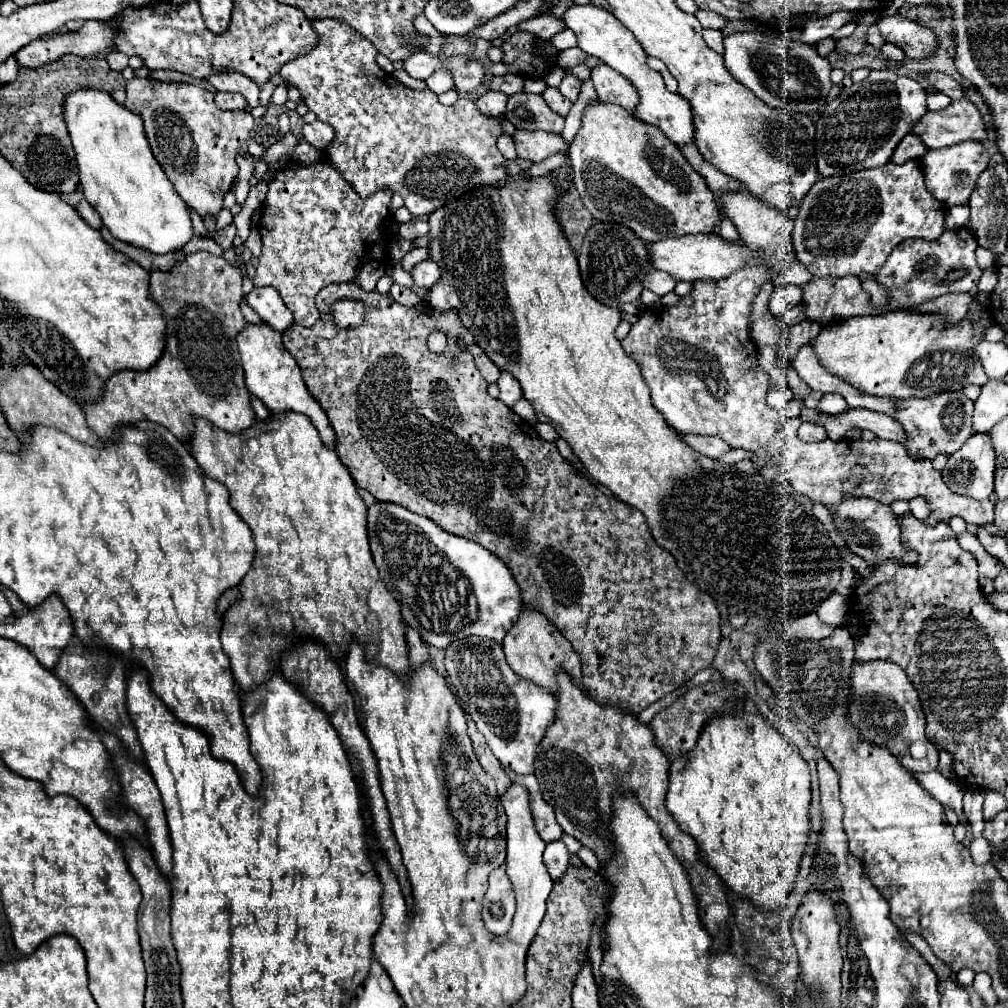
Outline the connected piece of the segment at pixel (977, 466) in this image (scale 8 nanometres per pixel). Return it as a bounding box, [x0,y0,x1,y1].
[942,433,994,501]

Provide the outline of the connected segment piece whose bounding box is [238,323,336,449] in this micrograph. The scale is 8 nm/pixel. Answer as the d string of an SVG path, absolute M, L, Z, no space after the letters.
M264 323L248 325L238 337L238 349L242 355L242 367L244 367L248 391L254 397L258 397L272 415L280 415L280 413L288 413L288 411L306 415L312 421L312 425L316 427L322 443L328 449L336 449L336 433L334 433L324 409L320 409L316 399L308 393L308 389L300 377L300 367L296 365L296 359L282 345L282 335L268 329L268 325L264 325Z

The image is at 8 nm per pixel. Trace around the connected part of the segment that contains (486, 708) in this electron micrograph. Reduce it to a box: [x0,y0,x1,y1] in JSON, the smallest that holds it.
[444,637,556,775]

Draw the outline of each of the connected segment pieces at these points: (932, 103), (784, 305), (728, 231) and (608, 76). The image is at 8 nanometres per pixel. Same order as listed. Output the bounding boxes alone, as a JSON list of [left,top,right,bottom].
[[928,91,950,111],[770,285,802,317],[719,218,739,242],[592,63,640,117]]

